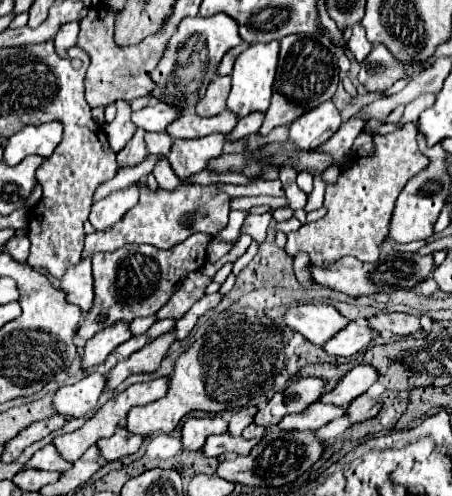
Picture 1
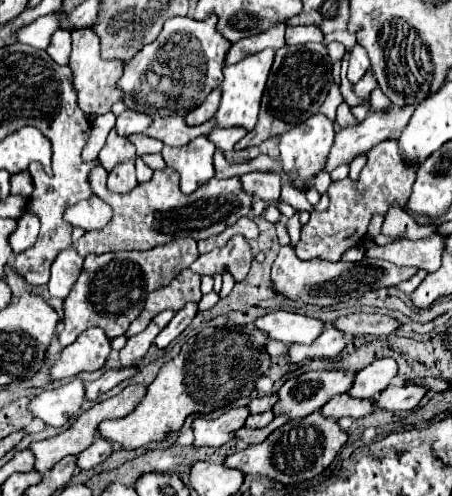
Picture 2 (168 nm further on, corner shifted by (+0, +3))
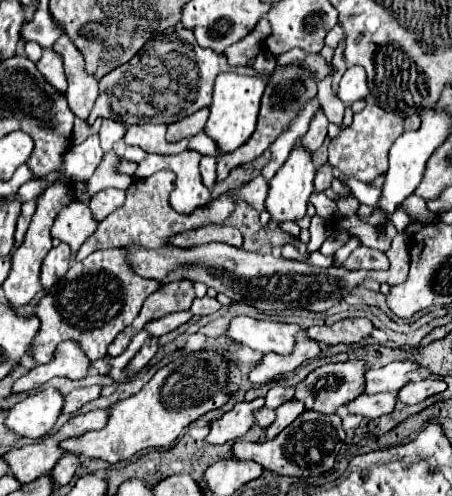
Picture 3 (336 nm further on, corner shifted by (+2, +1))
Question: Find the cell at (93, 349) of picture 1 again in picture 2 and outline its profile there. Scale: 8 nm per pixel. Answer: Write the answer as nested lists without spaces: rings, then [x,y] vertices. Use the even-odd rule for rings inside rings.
[[[101,327],[87,329],[75,343],[63,349],[61,359],[51,367],[53,379],[73,377],[81,371],[101,369],[111,353],[111,339]]]

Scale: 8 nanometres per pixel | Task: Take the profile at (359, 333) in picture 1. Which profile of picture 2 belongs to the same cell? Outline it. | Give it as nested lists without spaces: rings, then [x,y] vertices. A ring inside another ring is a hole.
[[[333,321],[325,323],[323,333],[311,345],[291,345],[289,361],[301,363],[303,359],[335,359],[345,349],[345,333],[339,331]]]

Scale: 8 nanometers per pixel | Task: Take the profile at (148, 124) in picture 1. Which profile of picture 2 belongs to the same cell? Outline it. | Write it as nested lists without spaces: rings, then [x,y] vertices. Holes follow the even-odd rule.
[[[127,109],[125,113],[121,113],[117,117],[117,131],[119,135],[133,135],[133,133],[143,133],[149,125],[153,123],[153,117],[151,115],[145,115],[145,113],[139,113],[139,111],[131,111]]]

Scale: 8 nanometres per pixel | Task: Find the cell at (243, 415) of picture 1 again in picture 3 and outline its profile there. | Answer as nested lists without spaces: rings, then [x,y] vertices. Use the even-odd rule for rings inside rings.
[[[275,385],[275,387],[269,389],[269,393],[267,393],[267,397],[265,397],[265,401],[267,401],[265,405],[267,405],[269,409],[277,409],[279,405],[291,401],[293,395],[295,395],[295,387],[281,387],[281,385]]]

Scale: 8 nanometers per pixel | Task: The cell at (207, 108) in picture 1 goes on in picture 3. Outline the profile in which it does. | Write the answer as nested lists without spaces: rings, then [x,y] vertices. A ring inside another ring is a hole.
[[[201,109],[177,123],[171,123],[167,127],[167,141],[179,141],[179,139],[185,139],[185,137],[193,137],[197,135],[199,131],[203,131],[205,127],[205,121],[207,121],[207,115],[209,115],[209,109]]]

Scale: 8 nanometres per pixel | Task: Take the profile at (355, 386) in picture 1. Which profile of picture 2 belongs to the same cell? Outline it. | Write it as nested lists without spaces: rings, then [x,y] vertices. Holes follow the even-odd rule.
[[[375,359],[371,365],[367,365],[365,369],[361,369],[359,373],[355,373],[353,385],[347,391],[347,395],[351,397],[361,397],[361,399],[373,399],[375,395],[379,395],[379,391],[383,391],[389,381],[397,375],[397,363],[395,359]]]

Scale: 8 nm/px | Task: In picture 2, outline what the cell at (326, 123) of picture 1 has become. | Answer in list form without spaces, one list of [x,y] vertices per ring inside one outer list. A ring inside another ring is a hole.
[[[317,113],[313,117],[309,117],[307,121],[303,121],[301,125],[293,127],[291,131],[281,135],[281,163],[285,167],[285,181],[293,181],[299,189],[305,189],[311,179],[315,177],[315,173],[319,173],[323,169],[323,163],[329,155],[329,149],[333,145],[335,139],[335,121],[331,121],[327,115]]]

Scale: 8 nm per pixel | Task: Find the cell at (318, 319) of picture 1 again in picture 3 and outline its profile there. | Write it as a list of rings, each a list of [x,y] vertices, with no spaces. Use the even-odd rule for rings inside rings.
[[[235,317],[229,323],[227,337],[235,343],[247,345],[259,353],[287,355],[295,345],[295,335],[301,329],[293,323],[259,321],[253,317]]]

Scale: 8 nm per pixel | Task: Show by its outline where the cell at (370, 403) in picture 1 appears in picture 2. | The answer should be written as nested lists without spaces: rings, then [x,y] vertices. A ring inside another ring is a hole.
[[[403,385],[403,387],[387,387],[375,399],[375,407],[387,411],[409,411],[417,407],[417,403],[425,395],[425,387],[421,385]]]

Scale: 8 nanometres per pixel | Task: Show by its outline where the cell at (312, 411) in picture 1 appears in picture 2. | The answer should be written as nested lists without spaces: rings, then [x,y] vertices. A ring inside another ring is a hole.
[[[337,395],[331,401],[327,401],[319,411],[327,417],[327,419],[341,419],[341,417],[363,417],[367,413],[371,413],[375,409],[373,399],[353,399],[349,395]]]

